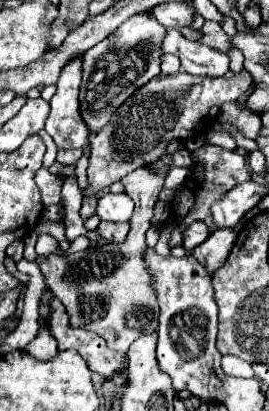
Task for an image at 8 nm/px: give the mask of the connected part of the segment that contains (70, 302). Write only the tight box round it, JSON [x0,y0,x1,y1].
[41,167,167,353]

